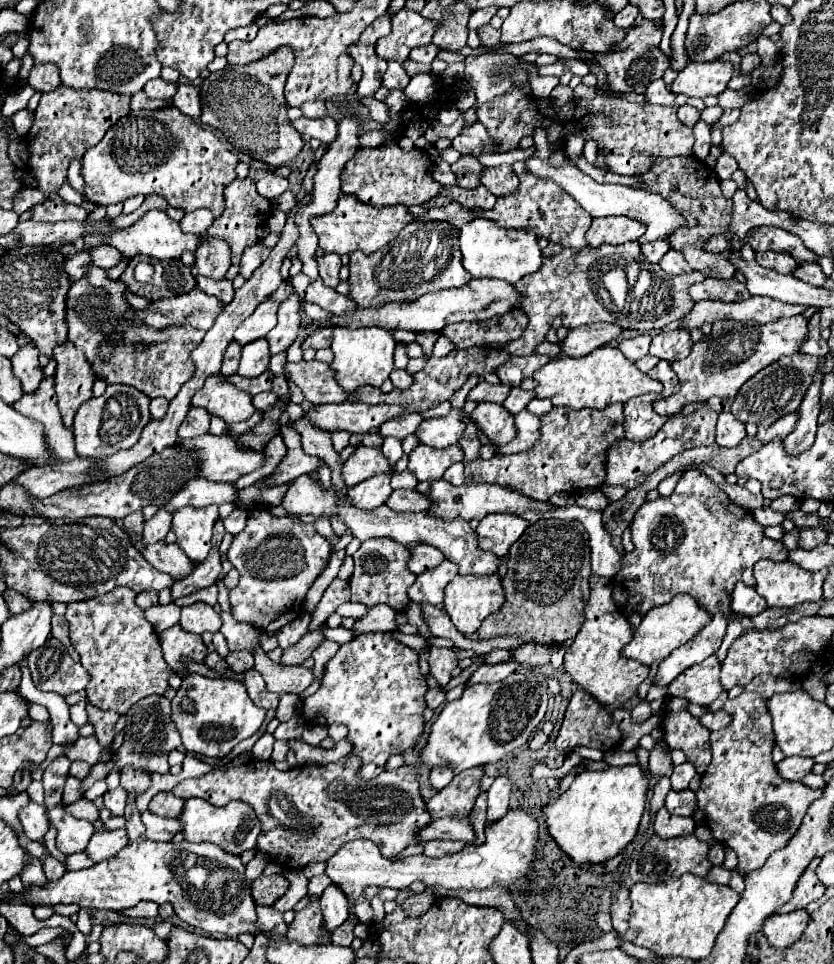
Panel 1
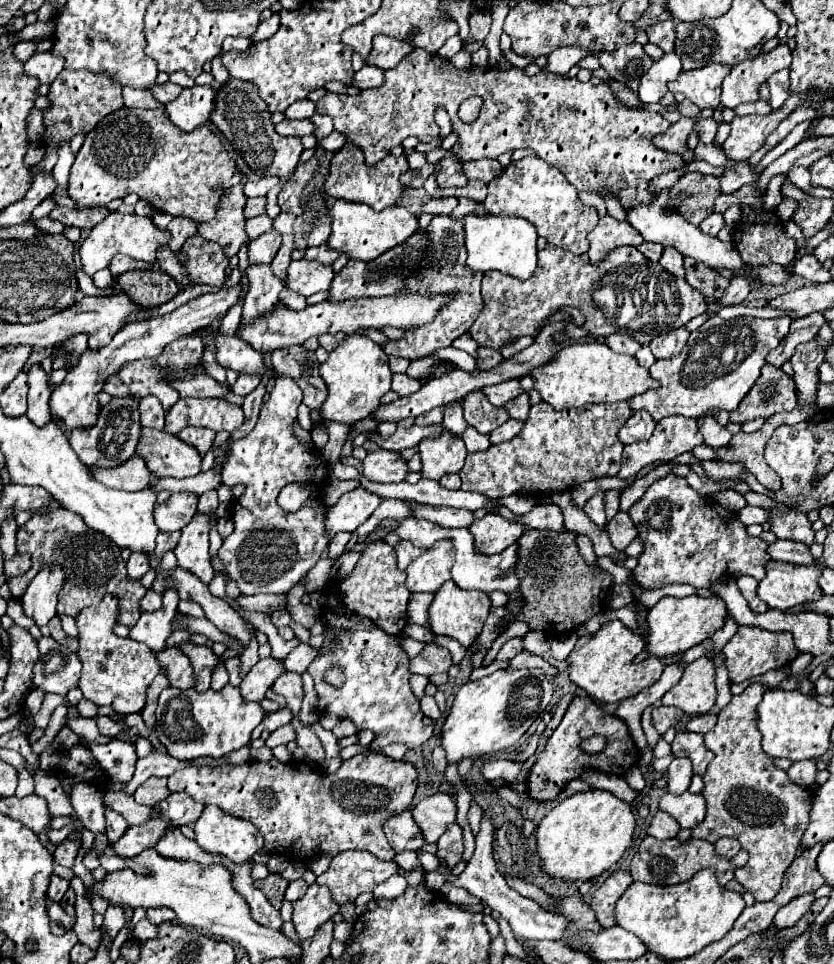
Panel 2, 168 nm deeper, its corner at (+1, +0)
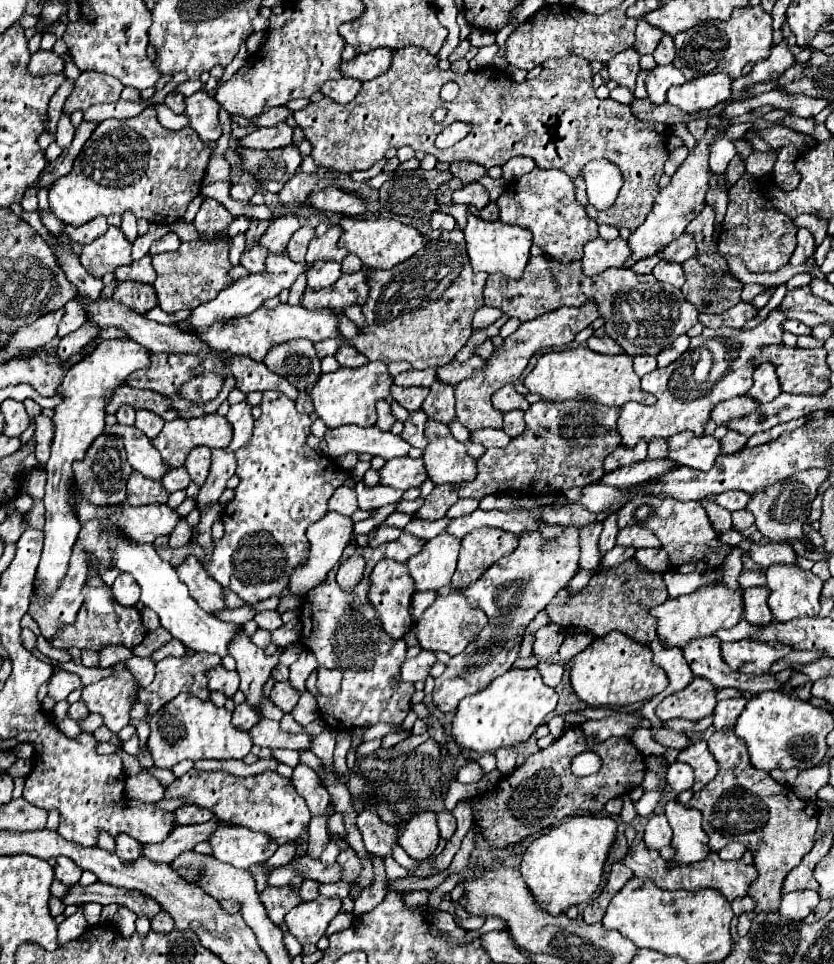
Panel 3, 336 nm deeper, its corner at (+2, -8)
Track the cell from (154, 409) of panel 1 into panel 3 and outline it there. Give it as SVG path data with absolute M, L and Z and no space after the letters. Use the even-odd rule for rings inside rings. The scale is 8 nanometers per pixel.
M144 408L142 410L136 410L136 428L140 428L148 438L156 438L164 426L164 420L154 414L154 412L146 412Z

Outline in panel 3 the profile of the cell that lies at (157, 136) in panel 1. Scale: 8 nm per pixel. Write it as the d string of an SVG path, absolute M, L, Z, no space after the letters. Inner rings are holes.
M146 108L142 114L128 120L104 120L86 140L82 152L74 160L72 172L58 178L48 190L50 210L64 224L72 226L82 226L96 216L122 214L124 210L132 210L136 218L146 218L152 224L174 224L176 220L184 218L188 204L200 194L214 148L216 142L204 142L192 128L164 128L156 120L156 112L152 108Z

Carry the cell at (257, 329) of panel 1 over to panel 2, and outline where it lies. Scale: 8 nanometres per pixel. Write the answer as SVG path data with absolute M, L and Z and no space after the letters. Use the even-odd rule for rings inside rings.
M249 264L247 268L249 290L243 300L243 320L255 320L277 304L277 296L283 290L283 282L271 272L269 264Z

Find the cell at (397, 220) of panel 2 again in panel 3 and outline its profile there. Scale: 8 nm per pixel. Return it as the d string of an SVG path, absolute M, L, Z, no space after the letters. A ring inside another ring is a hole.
M342 216L340 222L338 222L338 226L344 230L342 236L340 236L340 240L338 240L338 244L344 246L350 254L356 254L366 268L390 270L392 266L396 266L396 264L408 260L410 256L414 256L426 244L424 236L416 228L406 226L400 220L392 220L392 218L362 220L362 218Z

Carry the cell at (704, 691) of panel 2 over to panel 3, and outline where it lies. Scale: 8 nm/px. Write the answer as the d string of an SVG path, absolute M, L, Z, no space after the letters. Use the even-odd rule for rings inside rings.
M694 678L684 690L664 698L658 708L656 716L666 722L670 718L684 718L684 720L702 720L710 716L716 708L716 688L706 678Z

